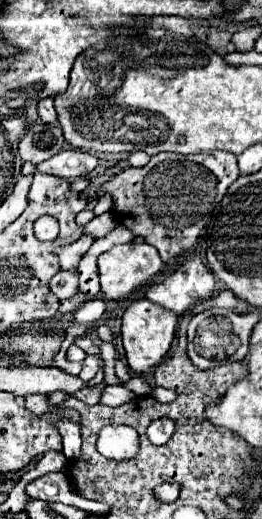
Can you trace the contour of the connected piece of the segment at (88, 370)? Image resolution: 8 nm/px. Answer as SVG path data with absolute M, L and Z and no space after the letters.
M94 354L94 356L86 356L86 360L82 362L82 380L92 380L96 376L96 372L102 368L102 356Z

